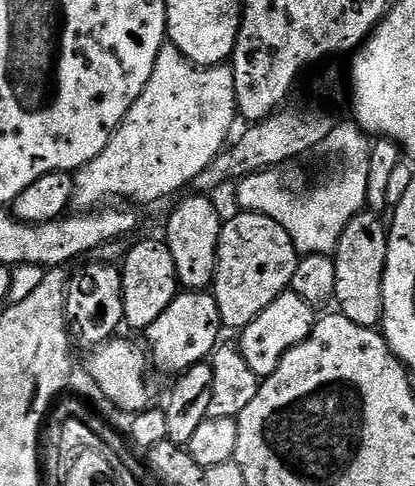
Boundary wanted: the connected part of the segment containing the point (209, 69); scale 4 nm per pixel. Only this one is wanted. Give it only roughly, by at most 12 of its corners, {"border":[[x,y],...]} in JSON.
{"border":[[162,46],[73,209],[158,202],[227,149],[229,65]]}

